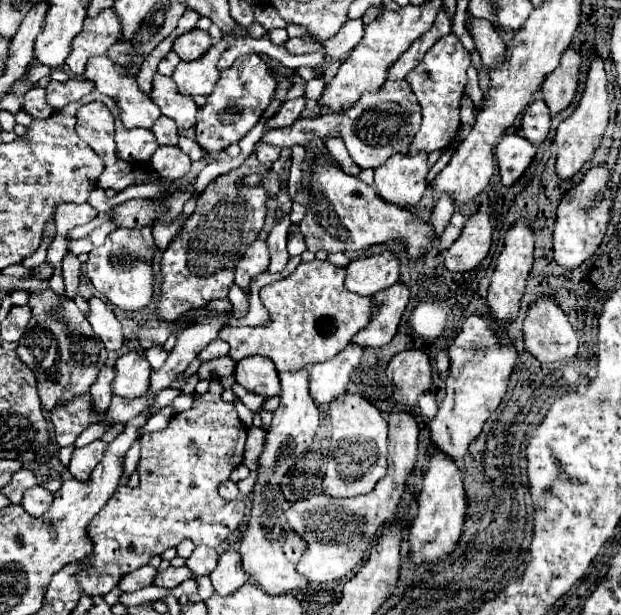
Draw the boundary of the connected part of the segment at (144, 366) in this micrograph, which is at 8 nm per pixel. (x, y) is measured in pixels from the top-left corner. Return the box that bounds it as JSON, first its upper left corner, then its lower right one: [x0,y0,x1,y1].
[113,353,151,399]

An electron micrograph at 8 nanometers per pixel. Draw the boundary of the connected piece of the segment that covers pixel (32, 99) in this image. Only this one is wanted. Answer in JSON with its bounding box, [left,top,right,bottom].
[23,87,57,119]

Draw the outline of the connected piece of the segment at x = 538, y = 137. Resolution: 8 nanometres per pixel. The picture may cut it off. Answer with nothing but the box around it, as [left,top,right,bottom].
[521,101,551,145]

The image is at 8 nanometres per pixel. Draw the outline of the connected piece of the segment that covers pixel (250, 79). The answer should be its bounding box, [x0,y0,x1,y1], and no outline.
[197,53,277,153]

